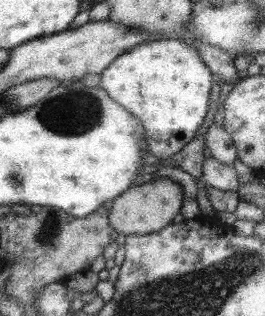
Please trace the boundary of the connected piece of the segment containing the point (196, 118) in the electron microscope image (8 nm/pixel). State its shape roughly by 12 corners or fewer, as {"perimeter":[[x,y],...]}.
{"perimeter":[[192,45],[121,53],[98,86],[146,125],[159,164],[194,137],[212,85]]}

